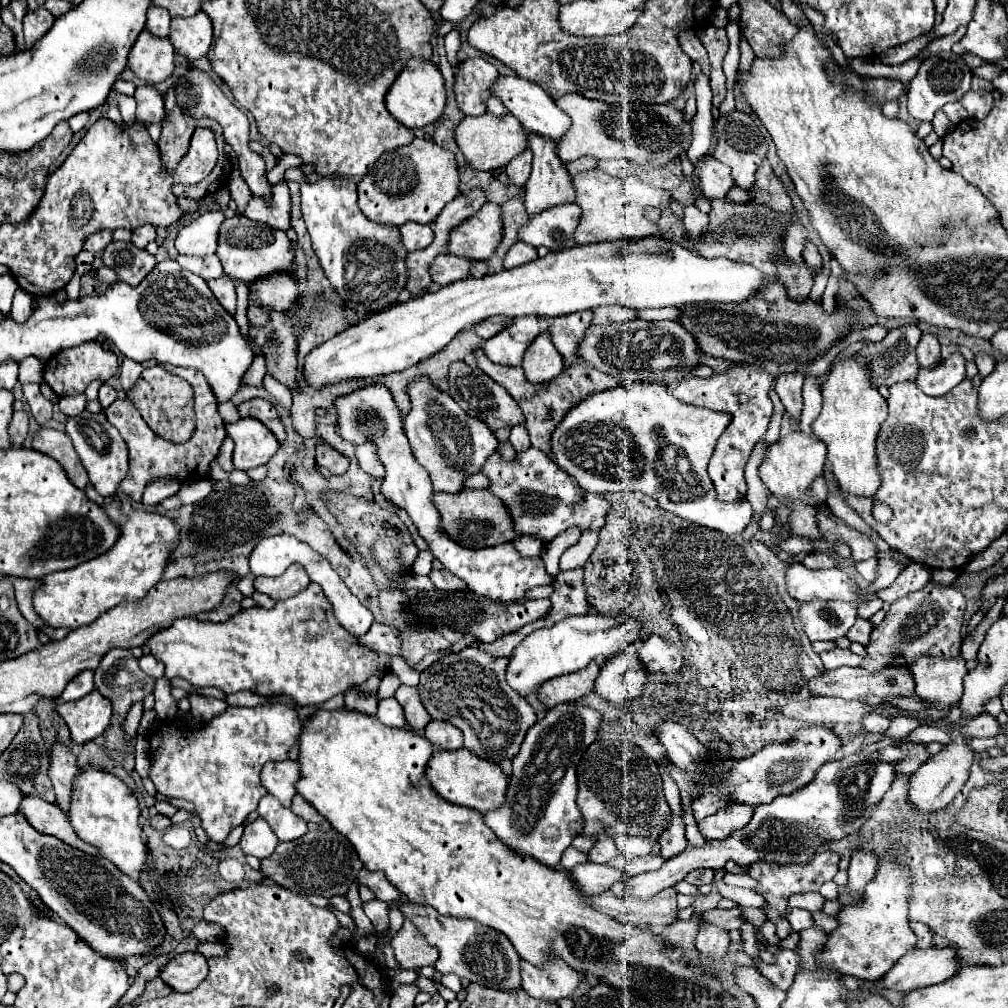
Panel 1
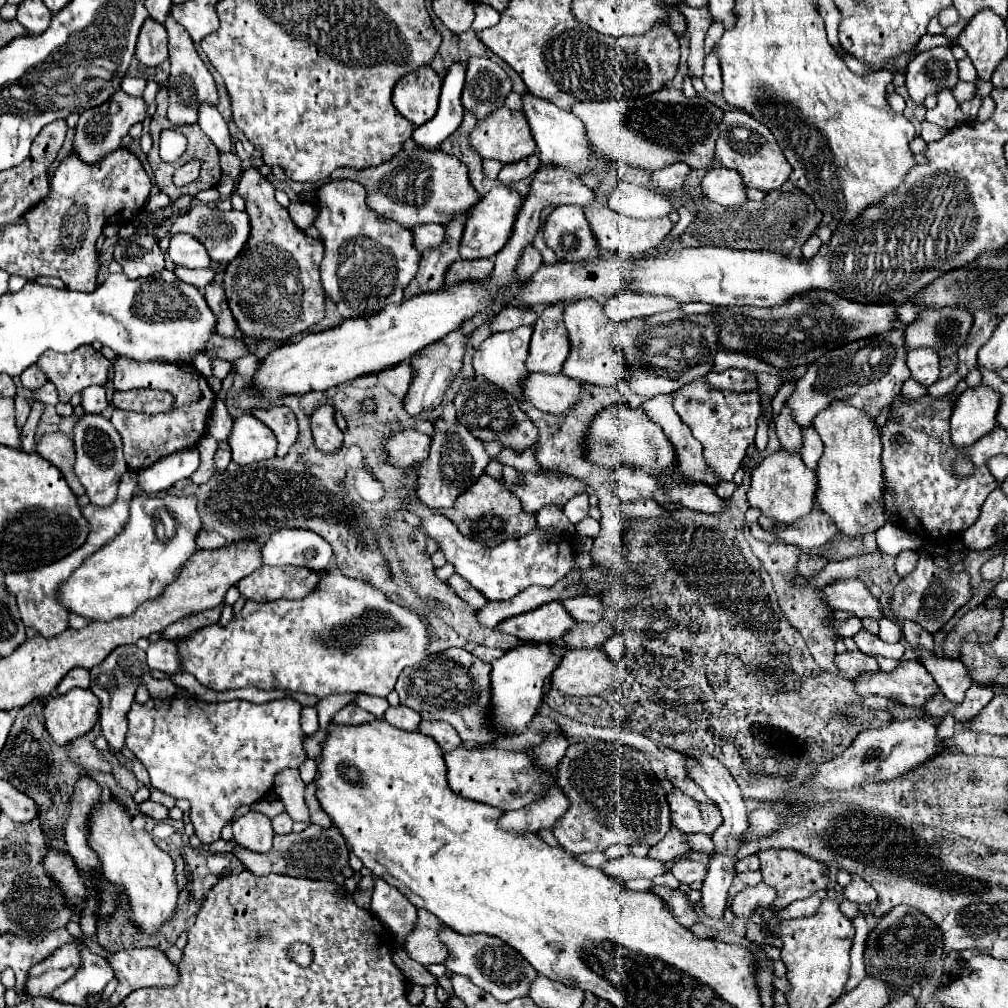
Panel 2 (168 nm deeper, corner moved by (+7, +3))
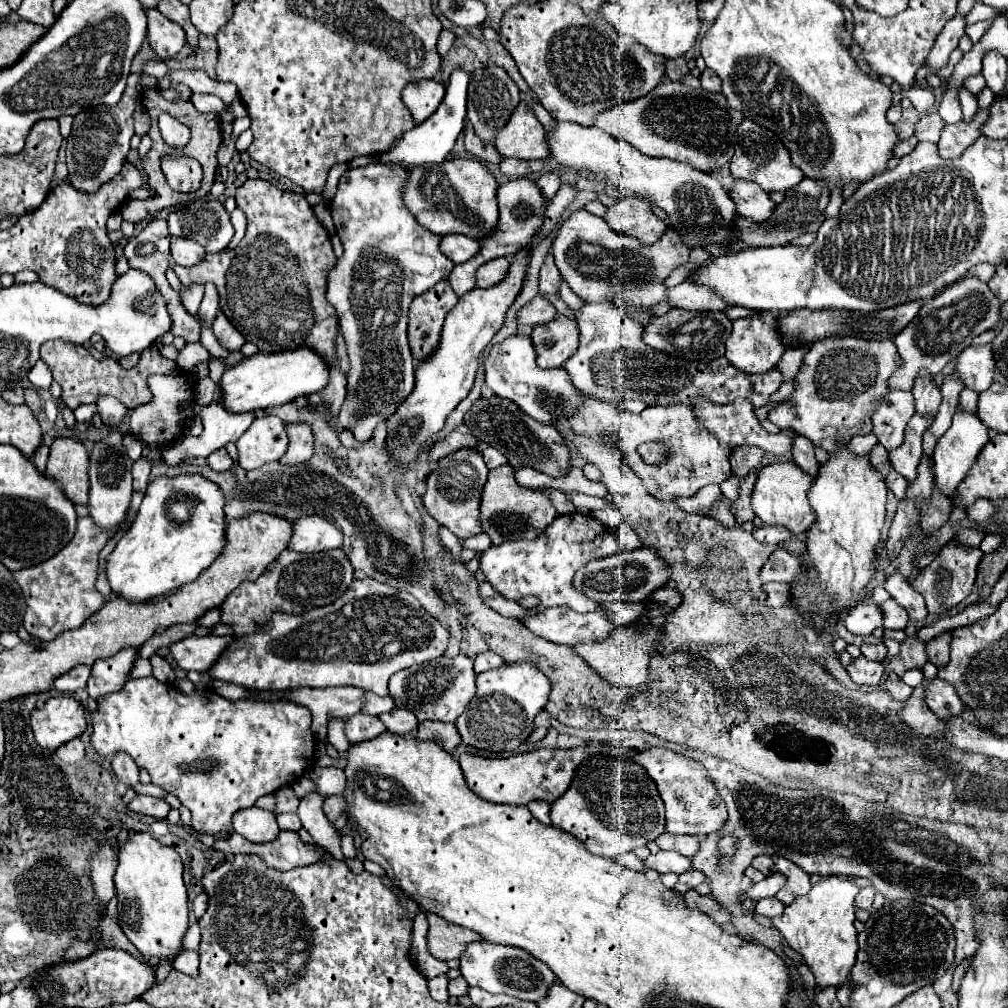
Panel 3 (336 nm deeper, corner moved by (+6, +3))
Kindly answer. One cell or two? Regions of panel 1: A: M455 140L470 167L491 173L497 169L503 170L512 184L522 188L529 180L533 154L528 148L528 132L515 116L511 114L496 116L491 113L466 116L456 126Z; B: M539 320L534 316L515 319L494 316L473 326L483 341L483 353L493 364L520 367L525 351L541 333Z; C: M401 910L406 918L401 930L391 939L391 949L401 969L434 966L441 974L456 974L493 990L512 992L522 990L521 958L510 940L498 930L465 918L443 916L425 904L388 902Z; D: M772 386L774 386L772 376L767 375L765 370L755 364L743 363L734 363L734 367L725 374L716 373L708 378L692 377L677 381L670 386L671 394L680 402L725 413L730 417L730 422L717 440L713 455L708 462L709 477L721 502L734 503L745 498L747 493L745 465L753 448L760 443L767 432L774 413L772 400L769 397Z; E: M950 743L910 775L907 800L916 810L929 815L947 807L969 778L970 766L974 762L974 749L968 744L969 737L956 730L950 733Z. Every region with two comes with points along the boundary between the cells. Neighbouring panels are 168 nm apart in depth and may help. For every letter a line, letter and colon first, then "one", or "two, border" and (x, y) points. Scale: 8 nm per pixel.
A: two, border (527, 148), (513, 157), (503, 169)
B: two, border (512, 319), (500, 331), (484, 341)
C: two, border (406, 919), (414, 925), (438, 952), (434, 965)
D: one
E: one

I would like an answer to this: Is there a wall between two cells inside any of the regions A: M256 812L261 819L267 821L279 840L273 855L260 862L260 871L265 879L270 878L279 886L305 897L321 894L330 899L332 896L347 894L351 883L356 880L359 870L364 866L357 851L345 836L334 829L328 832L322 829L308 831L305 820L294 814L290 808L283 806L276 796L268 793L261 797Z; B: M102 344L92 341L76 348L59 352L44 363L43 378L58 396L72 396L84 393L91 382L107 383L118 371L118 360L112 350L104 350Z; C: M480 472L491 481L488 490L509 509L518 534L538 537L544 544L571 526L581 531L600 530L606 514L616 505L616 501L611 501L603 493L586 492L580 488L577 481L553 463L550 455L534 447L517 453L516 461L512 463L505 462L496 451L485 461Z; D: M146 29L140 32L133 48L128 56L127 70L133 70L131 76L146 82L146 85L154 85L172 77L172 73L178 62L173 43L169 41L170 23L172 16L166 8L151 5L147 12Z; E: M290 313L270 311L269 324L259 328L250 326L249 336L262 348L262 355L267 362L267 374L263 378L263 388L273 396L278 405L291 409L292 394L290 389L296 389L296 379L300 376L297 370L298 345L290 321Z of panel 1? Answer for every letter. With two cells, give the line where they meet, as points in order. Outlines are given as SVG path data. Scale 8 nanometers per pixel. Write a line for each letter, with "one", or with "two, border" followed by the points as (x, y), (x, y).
A: two, border (308, 831), (295, 839), (279, 841)
B: one
C: one
D: two, border (146, 28), (154, 35), (161, 38), (167, 37)
E: two, border (267, 373), (270, 373), (289, 389)

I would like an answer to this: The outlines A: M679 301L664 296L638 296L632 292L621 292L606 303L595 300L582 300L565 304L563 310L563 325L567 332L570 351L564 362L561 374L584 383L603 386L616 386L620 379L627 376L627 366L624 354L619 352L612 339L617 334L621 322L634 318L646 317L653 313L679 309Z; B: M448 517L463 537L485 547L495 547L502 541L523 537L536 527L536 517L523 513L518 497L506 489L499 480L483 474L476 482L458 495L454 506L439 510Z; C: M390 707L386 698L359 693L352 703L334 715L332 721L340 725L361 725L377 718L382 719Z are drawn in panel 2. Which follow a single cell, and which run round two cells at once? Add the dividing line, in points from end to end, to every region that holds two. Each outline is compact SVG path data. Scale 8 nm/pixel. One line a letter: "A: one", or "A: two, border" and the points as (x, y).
A: two, border (603, 304), (602, 311), (612, 320), (620, 322)
B: one
C: two, border (352, 703), (356, 703), (377, 717)

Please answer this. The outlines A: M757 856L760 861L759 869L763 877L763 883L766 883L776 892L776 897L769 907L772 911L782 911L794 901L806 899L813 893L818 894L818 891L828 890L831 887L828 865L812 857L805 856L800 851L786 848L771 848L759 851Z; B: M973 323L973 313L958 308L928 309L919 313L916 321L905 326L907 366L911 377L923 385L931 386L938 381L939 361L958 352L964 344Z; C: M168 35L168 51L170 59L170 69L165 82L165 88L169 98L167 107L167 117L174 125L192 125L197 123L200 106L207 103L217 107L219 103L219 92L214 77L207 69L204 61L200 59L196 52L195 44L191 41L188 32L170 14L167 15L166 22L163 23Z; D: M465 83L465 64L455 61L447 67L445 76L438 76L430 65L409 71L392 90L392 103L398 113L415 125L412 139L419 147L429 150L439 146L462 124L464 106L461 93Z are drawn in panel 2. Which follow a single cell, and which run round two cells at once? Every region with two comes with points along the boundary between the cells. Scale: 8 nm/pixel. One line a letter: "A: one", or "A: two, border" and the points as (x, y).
A: one
B: two, border (907, 350), (917, 346), (930, 346), (941, 357)
C: one
D: two, border (442, 77), (435, 114), (421, 125), (415, 127)

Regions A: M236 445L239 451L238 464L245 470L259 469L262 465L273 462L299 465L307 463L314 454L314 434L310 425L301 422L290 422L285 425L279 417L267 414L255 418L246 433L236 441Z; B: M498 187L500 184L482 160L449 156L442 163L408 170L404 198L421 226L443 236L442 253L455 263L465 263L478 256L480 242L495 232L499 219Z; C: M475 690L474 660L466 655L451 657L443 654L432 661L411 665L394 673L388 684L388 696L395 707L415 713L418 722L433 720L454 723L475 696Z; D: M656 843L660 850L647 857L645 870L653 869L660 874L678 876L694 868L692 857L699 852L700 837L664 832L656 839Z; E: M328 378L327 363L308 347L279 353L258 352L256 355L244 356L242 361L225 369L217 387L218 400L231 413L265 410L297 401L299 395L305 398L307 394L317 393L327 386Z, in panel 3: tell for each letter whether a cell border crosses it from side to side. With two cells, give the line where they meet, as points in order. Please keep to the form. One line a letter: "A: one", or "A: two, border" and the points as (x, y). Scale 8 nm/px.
A: two, border (286, 425), (287, 447), (280, 457), (280, 461)
B: two, border (443, 236), (450, 233), (462, 234), (479, 242)
C: one
D: two, border (660, 850), (677, 850), (691, 857)
E: one

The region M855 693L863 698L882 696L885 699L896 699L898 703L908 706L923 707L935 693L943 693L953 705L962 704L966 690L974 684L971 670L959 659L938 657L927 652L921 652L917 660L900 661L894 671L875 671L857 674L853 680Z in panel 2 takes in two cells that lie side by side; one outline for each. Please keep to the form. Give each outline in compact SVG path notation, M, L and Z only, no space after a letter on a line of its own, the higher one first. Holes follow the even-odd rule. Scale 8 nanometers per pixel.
M921 652L918 660L932 674L938 684L940 692L948 698L953 705L962 704L966 690L974 684L971 670L959 659L938 657L927 652Z
M920 660L900 661L894 671L875 671L857 674L853 680L855 693L863 698L882 696L896 699L908 706L923 707L932 695L940 692L938 684L932 678Z

